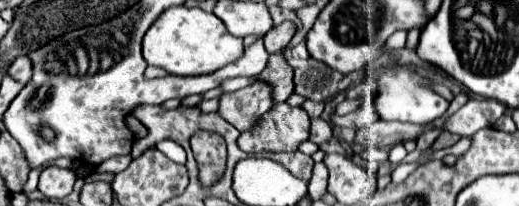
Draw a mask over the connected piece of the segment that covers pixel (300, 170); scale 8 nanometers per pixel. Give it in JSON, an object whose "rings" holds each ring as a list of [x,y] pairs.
{"rings":[[[299,151],[293,153],[267,153],[269,159],[283,163],[295,177],[309,181],[311,179],[311,169],[313,169],[313,159],[309,155],[303,155]]]}

